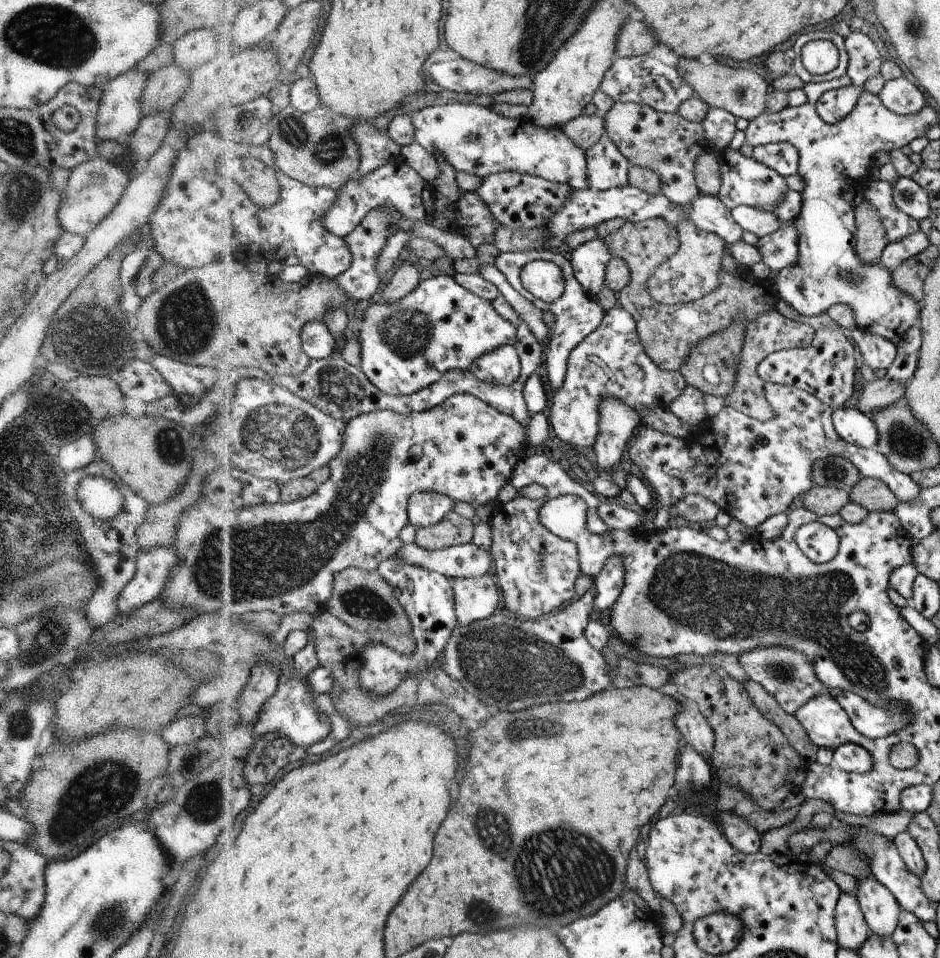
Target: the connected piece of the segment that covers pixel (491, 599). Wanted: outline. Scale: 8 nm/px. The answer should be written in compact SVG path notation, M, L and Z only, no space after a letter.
M488 573L456 578L453 586L457 599L457 616L463 626L491 618L500 604L498 588Z

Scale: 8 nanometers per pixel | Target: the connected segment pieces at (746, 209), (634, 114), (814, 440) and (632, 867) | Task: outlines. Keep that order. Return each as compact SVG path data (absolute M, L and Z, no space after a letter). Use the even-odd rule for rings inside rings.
M739 205L731 211L732 219L743 229L763 237L776 232L782 226L782 220L775 212L758 210L752 206Z
M616 101L604 116L605 133L630 166L647 167L658 175L660 191L674 206L690 207L699 196L695 163L708 149L701 123L692 123L677 113L660 113L644 104Z
M778 383L765 384L765 397L774 408L774 418L760 422L733 407L725 406L707 424L699 424L693 440L662 434L646 425L638 426L627 443L629 457L638 466L658 501L657 515L652 519L655 530L666 530L674 520L669 508L688 494L704 495L744 526L757 528L768 517L785 512L796 496L813 488L814 460L829 456L846 458L858 468L862 477L882 480L899 502L912 502L920 486L907 474L890 468L886 455L876 448L850 444L834 430L833 408L798 387Z
M636 854L630 855L627 861L625 871L625 881L630 888L648 903L651 911L654 913L663 914L661 911L661 900L654 893L650 885L645 862L642 861Z

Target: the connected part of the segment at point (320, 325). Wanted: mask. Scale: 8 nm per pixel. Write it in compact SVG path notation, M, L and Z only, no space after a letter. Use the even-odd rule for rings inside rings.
M323 321L312 322L305 327L303 342L305 352L316 361L333 357L336 349L342 346Z

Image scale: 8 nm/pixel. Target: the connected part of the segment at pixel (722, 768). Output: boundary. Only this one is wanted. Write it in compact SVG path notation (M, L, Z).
M693 665L678 673L672 673L670 683L676 684L676 690L694 703L700 713L711 724L715 735L715 746L712 754L712 766L718 774L720 782L729 782L740 787L744 793L761 809L767 812L780 809L780 805L791 794L798 793L806 780L809 760L800 756L782 734L778 726L766 720L748 696L743 684L732 679L722 668L709 665Z

